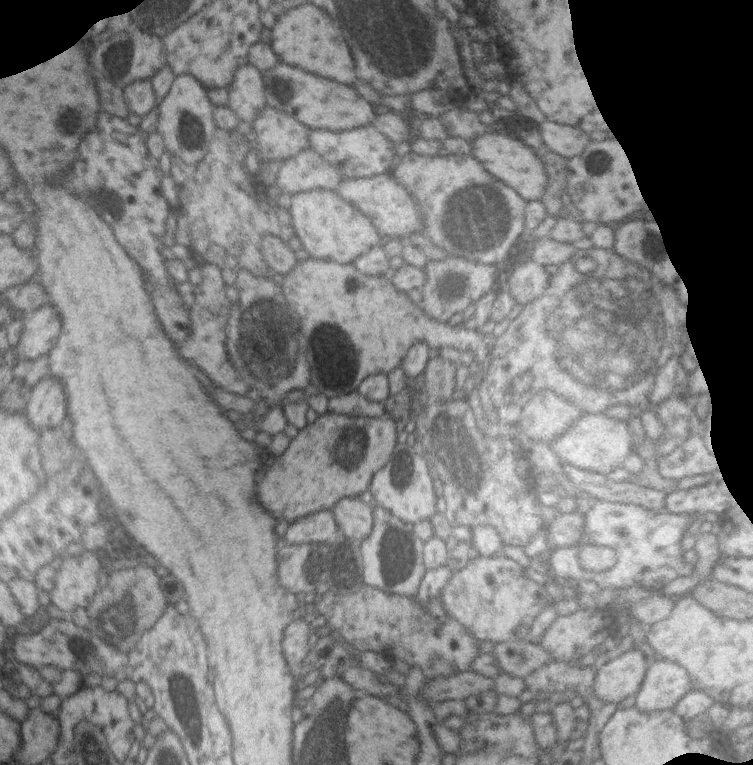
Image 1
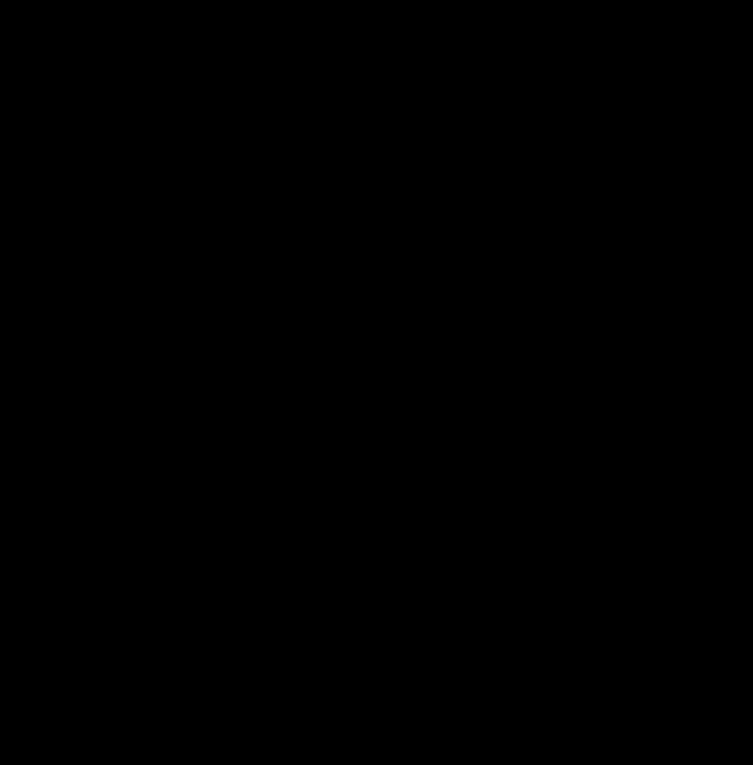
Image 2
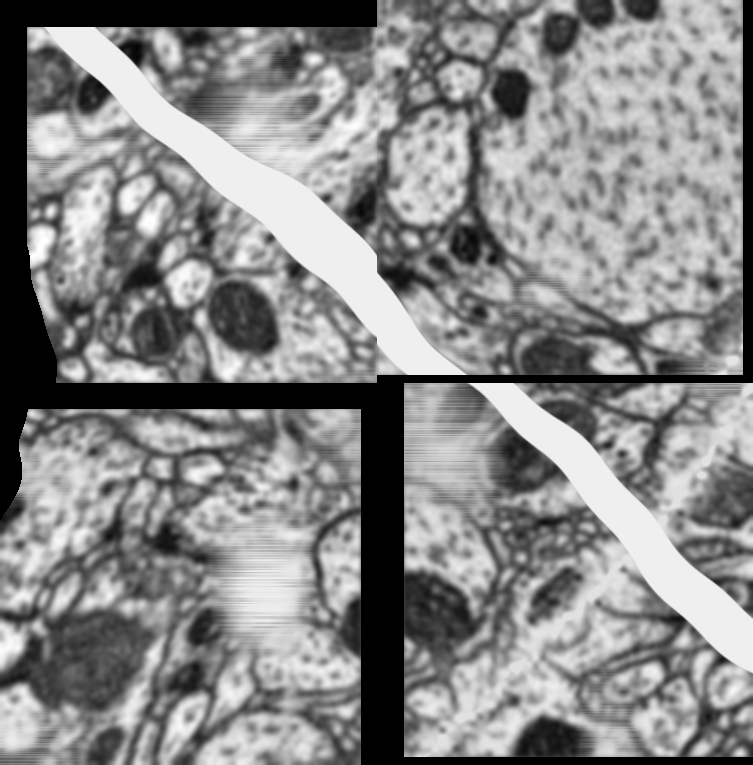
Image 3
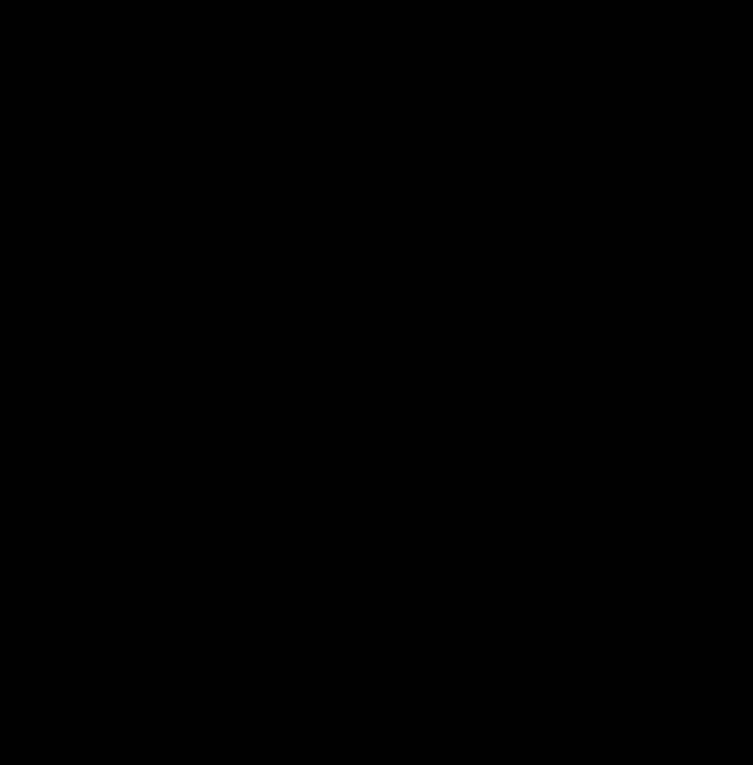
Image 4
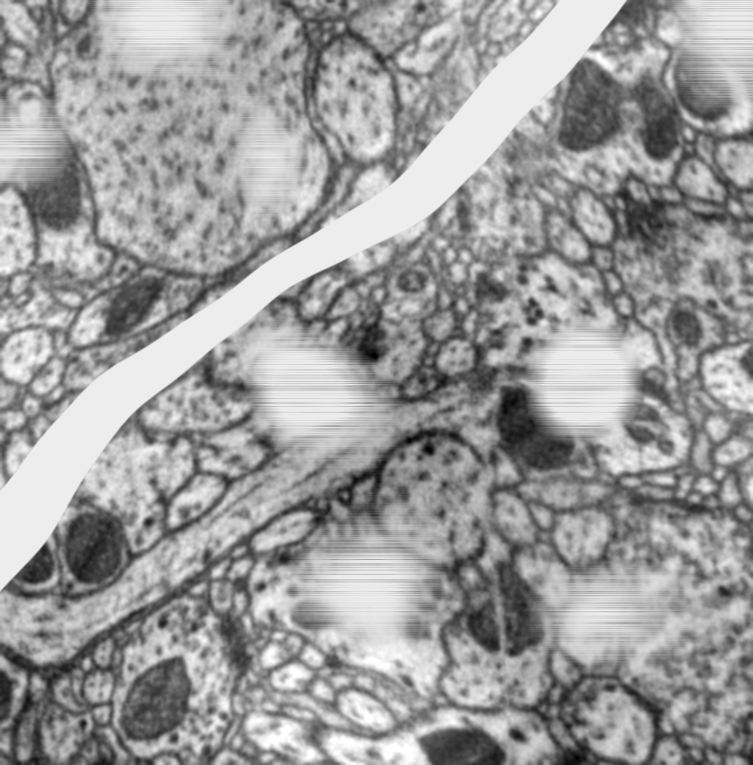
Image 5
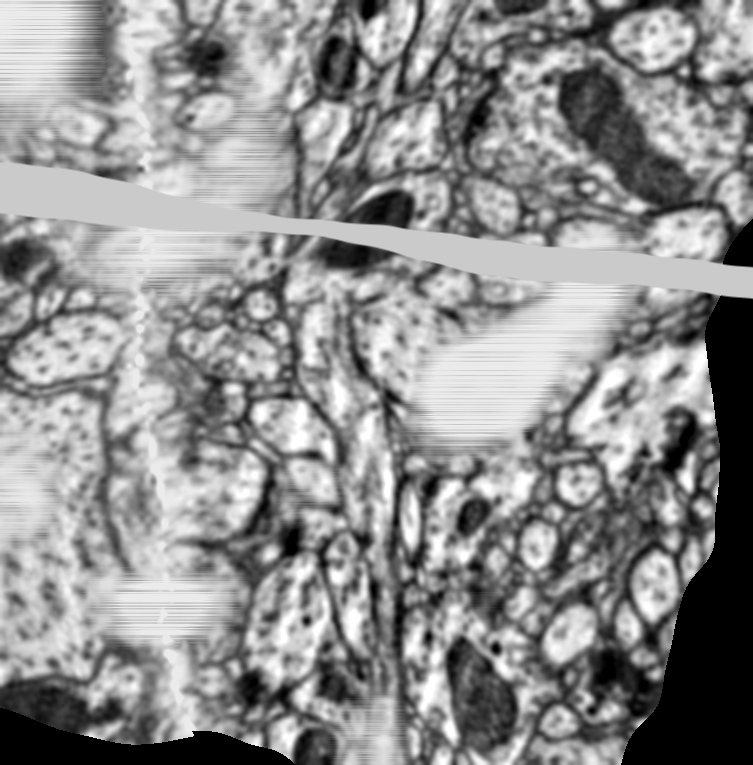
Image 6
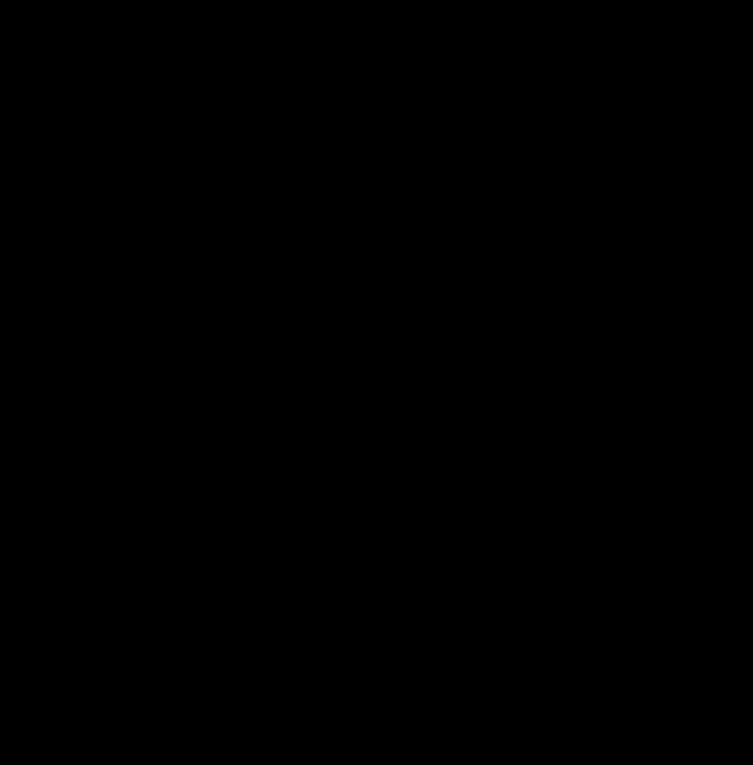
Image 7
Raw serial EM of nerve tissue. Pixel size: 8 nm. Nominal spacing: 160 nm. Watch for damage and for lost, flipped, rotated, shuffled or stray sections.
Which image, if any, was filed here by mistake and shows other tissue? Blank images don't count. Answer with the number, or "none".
1

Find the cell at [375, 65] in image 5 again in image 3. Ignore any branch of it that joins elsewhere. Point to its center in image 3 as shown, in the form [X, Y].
[432, 151]

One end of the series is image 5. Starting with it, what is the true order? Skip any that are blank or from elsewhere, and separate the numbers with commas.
5, 6, 3

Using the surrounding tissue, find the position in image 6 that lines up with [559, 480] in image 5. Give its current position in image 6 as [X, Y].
[425, 203]

